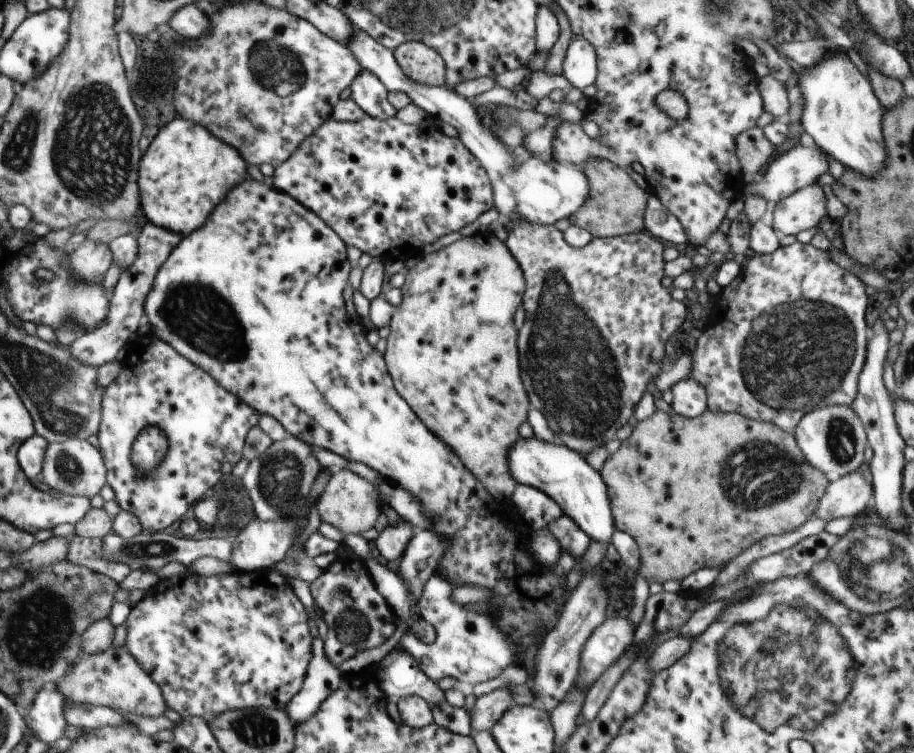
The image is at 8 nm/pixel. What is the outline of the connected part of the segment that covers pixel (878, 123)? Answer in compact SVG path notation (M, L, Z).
M844 52L822 58L814 67L805 69L802 76L795 73L791 83L800 88L804 98L804 111L797 123L799 131L810 134L821 151L850 171L865 177L882 172L888 154L883 135L885 110L876 98L869 78L858 71Z

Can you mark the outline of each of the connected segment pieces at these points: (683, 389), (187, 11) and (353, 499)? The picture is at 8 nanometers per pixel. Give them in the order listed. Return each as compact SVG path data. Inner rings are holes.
M690 378L678 381L671 387L671 391L671 406L676 414L694 419L707 409L706 391L696 381Z
M195 3L176 11L168 23L171 32L178 33L184 39L192 39L194 42L199 36L208 33L207 30L211 28L210 18Z
M349 469L334 470L324 492L315 502L323 524L331 524L334 528L341 530L344 535L360 535L361 532L374 528L376 518L381 512L379 505L378 488Z

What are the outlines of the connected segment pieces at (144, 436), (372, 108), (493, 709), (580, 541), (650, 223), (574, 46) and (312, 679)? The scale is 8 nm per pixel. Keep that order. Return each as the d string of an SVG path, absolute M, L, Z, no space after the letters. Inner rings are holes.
M159 426L144 427L140 438L133 446L132 460L141 473L153 471L164 458L168 448L168 441Z
M362 69L350 85L351 98L368 116L383 120L392 118L397 110L388 100L387 88L369 70Z
M512 685L500 687L477 698L474 707L469 711L472 732L490 732L502 715L514 706L515 702L509 691L511 688Z
M562 515L546 528L557 538L561 552L569 552L574 560L582 557L591 543L591 538L568 515Z
M653 193L647 202L643 216L644 230L648 231L655 239L666 244L688 243L685 228L681 222L669 212Z
M574 36L570 41L563 62L562 75L581 91L590 84L595 84L597 52L584 37Z
M315 633L312 658L302 688L292 697L285 709L294 724L308 720L326 697L336 690L344 676L328 657L323 640Z

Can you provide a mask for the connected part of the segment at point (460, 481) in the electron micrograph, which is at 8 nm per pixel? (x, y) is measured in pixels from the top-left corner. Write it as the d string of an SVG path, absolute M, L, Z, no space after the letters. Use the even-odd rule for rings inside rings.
M246 174L246 178L240 184L233 186L228 191L226 200L223 200L220 206L210 214L210 220L195 230L194 233L183 237L158 269L143 306L145 320L150 325L150 334L156 335L160 340L175 347L181 355L184 355L184 358L196 363L196 366L202 367L208 374L212 375L212 378L218 381L218 384L221 384L221 387L238 396L241 401L247 402L259 412L260 416L269 414L276 418L288 433L307 442L312 447L335 452L349 461L361 462L381 474L385 480L409 490L412 496L420 501L424 516L431 521L431 531L448 540L449 547L437 564L436 572L448 579L448 582L451 582L454 587L470 588L475 586L493 593L491 604L488 606L490 614L495 618L497 628L505 634L506 640L513 645L515 654L525 654L543 635L546 638L547 634L557 625L563 606L569 599L569 592L564 591L565 580L553 571L556 564L550 567L544 565L543 571L539 575L536 574L533 580L530 577L526 579L527 574L514 563L514 550L516 550L518 533L516 530L508 528L506 522L500 522L500 514L484 508L484 506L496 502L494 497L473 476L472 471L464 466L452 447L438 438L431 430L428 430L428 427L421 422L408 402L396 390L392 377L388 374L384 355L378 352L375 346L368 343L366 328L362 326L360 320L348 317L342 292L349 282L348 276L353 264L348 261L346 246L347 244L336 234L336 231L332 230L332 227L328 226L315 212L300 204L289 194L282 191L278 192L273 187L268 187ZM529 588L532 592L530 596L527 593L519 592Z

